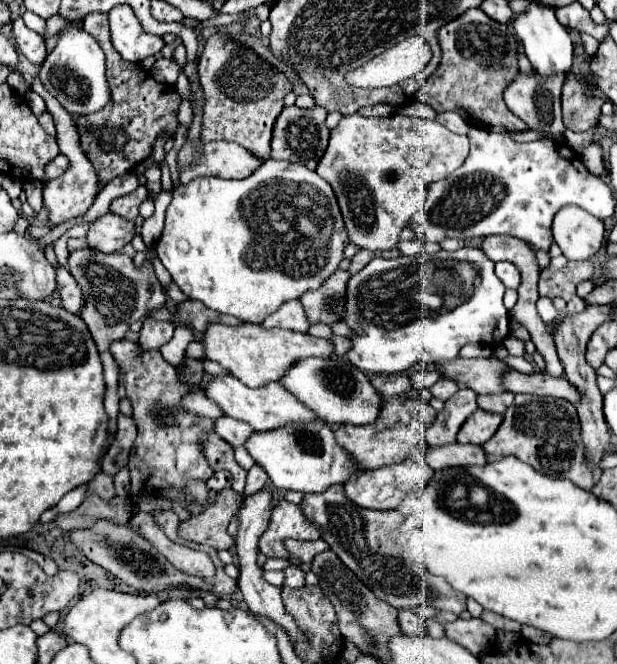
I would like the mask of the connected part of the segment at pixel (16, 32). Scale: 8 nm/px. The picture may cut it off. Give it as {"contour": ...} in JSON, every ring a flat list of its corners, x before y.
{"contour":[[21,18,13,20,13,36,15,36,15,40,17,40,19,50,21,50,33,64,41,64,41,62,45,60,45,56,47,56,47,52,45,52,45,40,43,40,37,32,29,30]]}

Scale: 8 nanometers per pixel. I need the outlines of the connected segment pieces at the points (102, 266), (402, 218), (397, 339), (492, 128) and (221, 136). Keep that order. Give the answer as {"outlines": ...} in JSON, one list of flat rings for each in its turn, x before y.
{"outlines":[[[83,248,71,252,69,272,75,276,87,298,81,318,91,330,99,352,105,352,111,342,121,340,129,326,141,320,147,310,161,308,165,304,165,290,157,280,151,262,143,262,141,268,135,268,133,260,127,254,103,254]],[[351,114,351,116,343,116,343,118,339,120,339,124,331,130,329,146,327,146,323,158,319,160,319,166,315,168,315,172,317,172,323,180,327,180,329,186,335,190,335,198,337,198,337,202,339,202,339,210,341,210,341,214,343,214,343,222,345,222,349,240,351,240,353,244,357,244,359,248,367,248,367,250,393,250,393,248,397,248,401,230,406,226,411,227,411,218,419,216,419,222,421,222,421,216,425,218,423,208,425,208,425,202,427,202,427,186,429,186,431,182,437,182,437,180,447,178,453,170,457,170,457,168,465,162,467,154,469,154,469,140,467,140,467,136,453,134,453,132,449,132,445,126,441,126,441,124,435,122,435,120,409,118,409,116,401,116,401,114,393,114,393,116,389,116,389,118,365,118,365,116,359,116,359,114]],[[461,248,457,252,445,252,439,250,439,256,431,256,431,254,419,254,419,256,399,256,395,260,385,260,385,258,373,258,361,272,357,272,355,276,349,278,347,282,347,290,345,290,345,314,343,314,343,322,355,332,355,336,351,338,351,350,347,352,347,360,357,366,363,372,373,372,373,374,397,374,397,372,405,372,415,364,435,364,439,360,451,360,459,354,459,350,465,344,487,344,487,346,501,346,505,342,505,338,509,336,509,314,507,308,503,306,503,292,505,286,503,282,499,282,499,278,495,276,493,270,495,262,489,260,479,248]],[[471,8,467,14,447,22,437,32,441,46,441,64,431,74,421,88,417,98,429,104,435,112,459,110,463,118,489,132,521,132,527,130,527,124,511,114,503,102,503,88,517,74,517,42,515,36,507,30,505,24,489,18,481,8]],[[213,34,199,58,199,80,205,92,203,108,203,142,229,140,237,142,259,160,267,160,275,118,283,110,283,98,291,92,287,78,259,60,245,46,229,42,221,34]]]}

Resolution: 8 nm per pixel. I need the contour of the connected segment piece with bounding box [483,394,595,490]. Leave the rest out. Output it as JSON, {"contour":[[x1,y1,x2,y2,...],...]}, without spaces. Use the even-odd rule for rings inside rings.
{"contour":[[515,394,513,404,503,414,497,434,493,434,493,438,483,444,483,450,489,462,499,460,501,456,515,456,537,472,555,478,567,478,583,490,591,490,595,484,595,476,585,464,577,410,571,402,561,398]]}

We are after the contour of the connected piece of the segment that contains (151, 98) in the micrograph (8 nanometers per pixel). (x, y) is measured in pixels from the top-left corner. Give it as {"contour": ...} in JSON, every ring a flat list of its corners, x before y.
{"contour":[[89,14,83,20,83,30,91,32,93,38,99,42,101,50,105,52,107,82,111,84,111,102,103,110,73,118,73,124,79,134,79,146,83,154,89,158,89,162,95,166,99,178,99,190,101,190,113,178,135,170,151,154,153,142,163,130,167,130,169,134,177,130,179,94,175,86,155,82,147,70,143,76,141,64,123,62,123,58,111,44,107,14]]}

